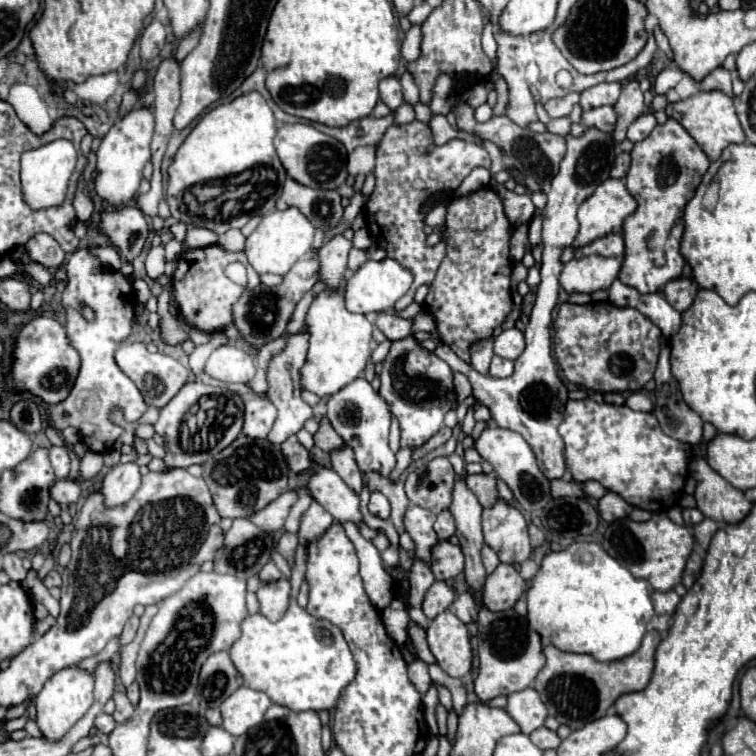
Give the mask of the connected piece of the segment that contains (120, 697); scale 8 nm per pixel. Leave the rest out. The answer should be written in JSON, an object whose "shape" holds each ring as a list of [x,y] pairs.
{"shape":[[[114,693],[114,697],[112,697],[114,701],[116,701],[116,711],[114,711],[114,719],[116,719],[116,723],[120,725],[120,723],[126,723],[130,717],[132,717],[132,713],[134,713],[134,707],[132,707],[132,703],[128,701],[128,697],[126,697],[126,693]]]}

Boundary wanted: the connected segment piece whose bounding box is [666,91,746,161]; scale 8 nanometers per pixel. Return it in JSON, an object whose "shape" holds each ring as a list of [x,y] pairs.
{"shape":[[[698,91],[696,95],[692,95],[692,97],[684,99],[684,101],[670,103],[666,107],[666,115],[674,117],[676,121],[680,121],[684,125],[684,129],[694,137],[694,141],[708,155],[710,161],[716,161],[728,145],[746,141],[744,131],[740,127],[736,111],[734,111],[734,103],[722,91]]]}

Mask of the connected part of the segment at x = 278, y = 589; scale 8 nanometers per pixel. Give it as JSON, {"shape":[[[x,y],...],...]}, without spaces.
{"shape":[[[286,577],[272,583],[264,583],[256,591],[260,613],[270,621],[278,621],[286,613],[288,597],[290,597],[290,581]]]}

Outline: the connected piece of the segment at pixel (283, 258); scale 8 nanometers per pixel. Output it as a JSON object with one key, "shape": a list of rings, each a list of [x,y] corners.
{"shape":[[[288,207],[284,211],[272,211],[262,217],[260,225],[252,231],[252,235],[246,241],[246,255],[254,271],[262,273],[276,273],[276,275],[286,275],[290,267],[306,257],[306,253],[312,249],[312,239],[314,239],[314,227],[312,223],[296,209]]]}

